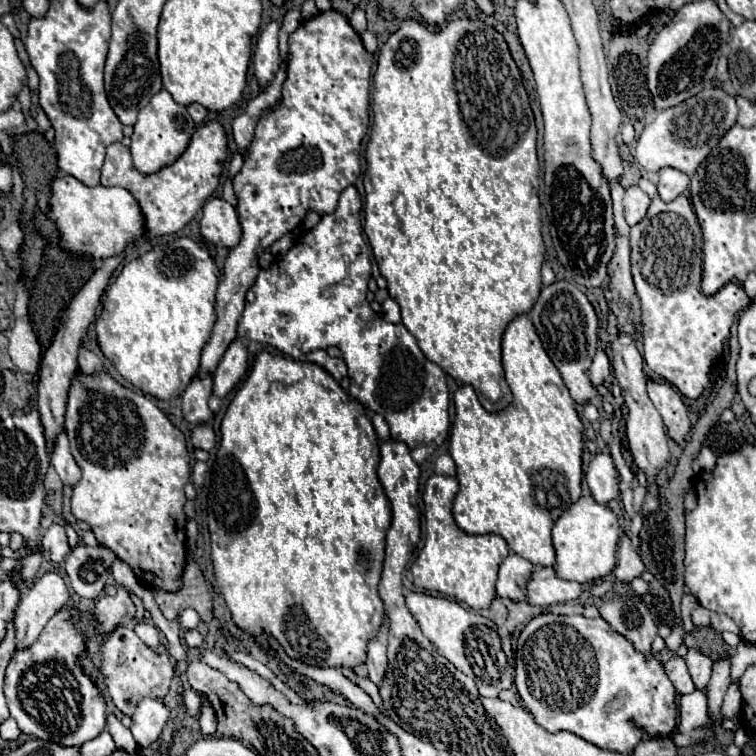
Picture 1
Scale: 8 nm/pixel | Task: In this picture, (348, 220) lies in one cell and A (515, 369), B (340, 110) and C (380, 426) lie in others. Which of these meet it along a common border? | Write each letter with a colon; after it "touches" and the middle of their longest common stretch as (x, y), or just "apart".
A: touches (449, 434)
B: touches (338, 199)
C: touches (384, 420)

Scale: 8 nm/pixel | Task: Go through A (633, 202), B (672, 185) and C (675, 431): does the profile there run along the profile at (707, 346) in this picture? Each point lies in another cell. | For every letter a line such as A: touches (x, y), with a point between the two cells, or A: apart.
A: touches (644, 215)
B: touches (672, 199)
C: touches (674, 388)

